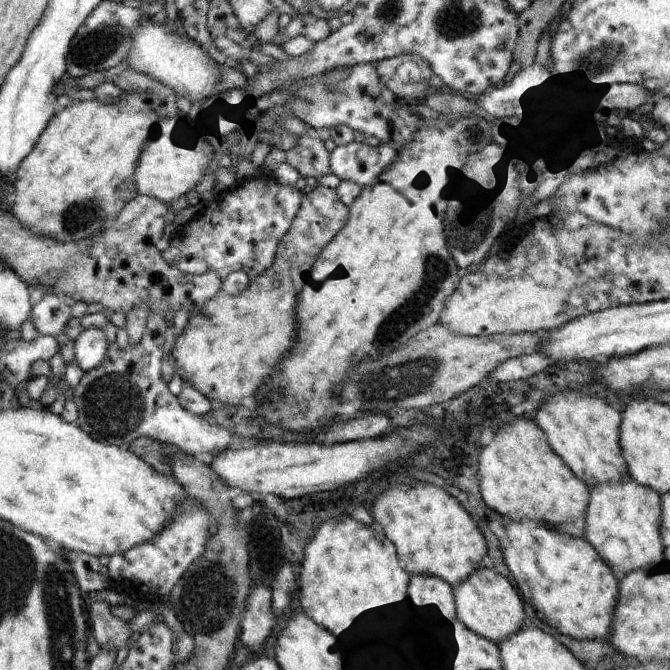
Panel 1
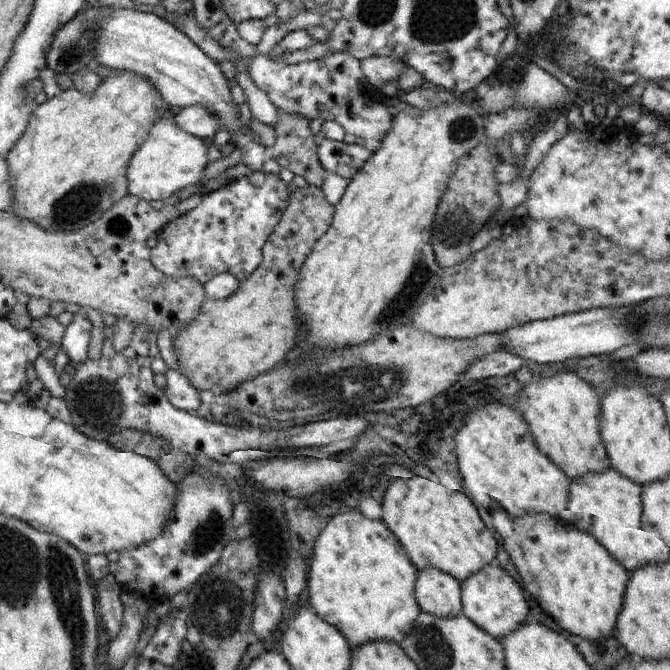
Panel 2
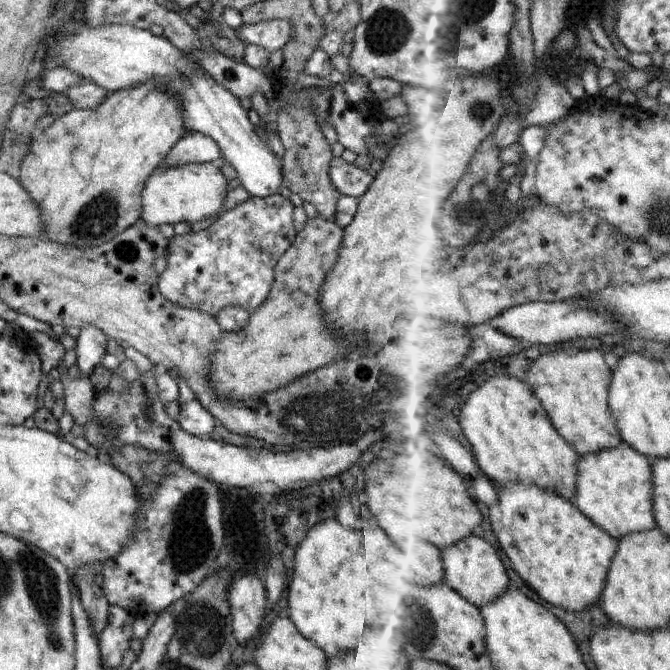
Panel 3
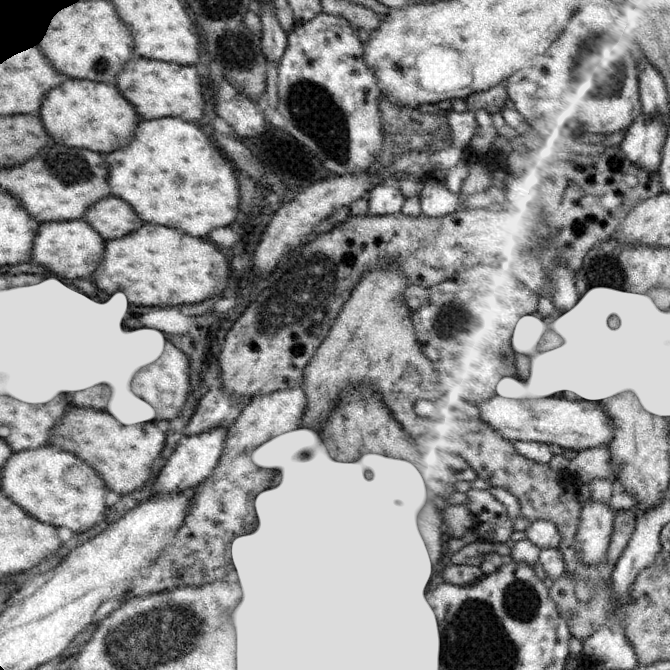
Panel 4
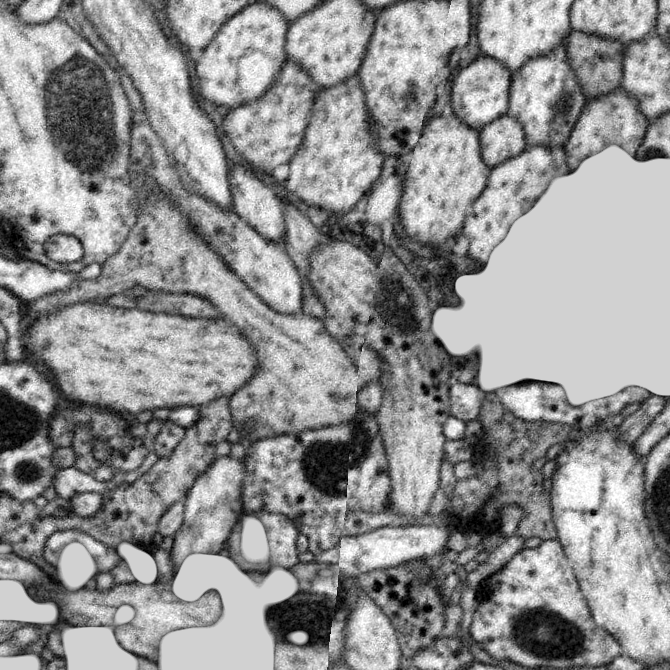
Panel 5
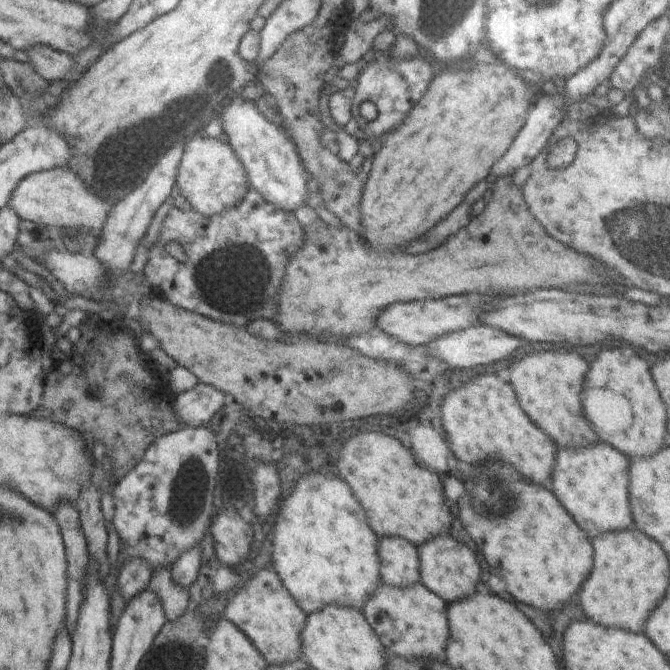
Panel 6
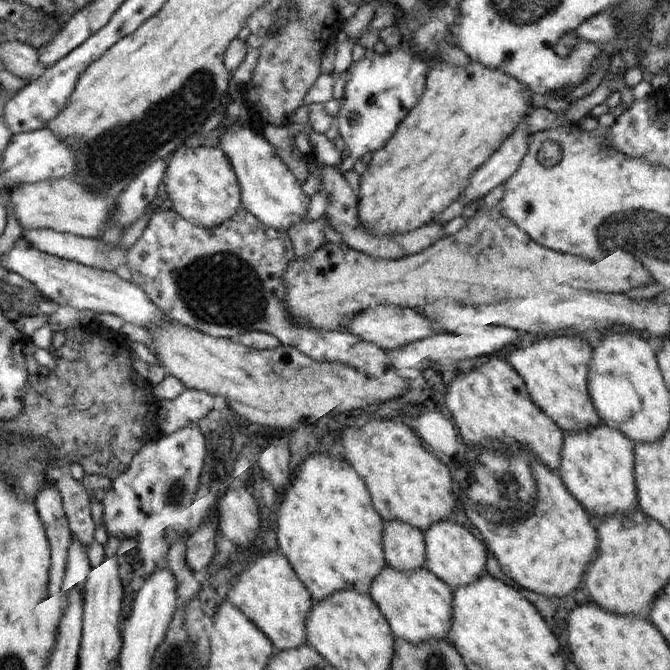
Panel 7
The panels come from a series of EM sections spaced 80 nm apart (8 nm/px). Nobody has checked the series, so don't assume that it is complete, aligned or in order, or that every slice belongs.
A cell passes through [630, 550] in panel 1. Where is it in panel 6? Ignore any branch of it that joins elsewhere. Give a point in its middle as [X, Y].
[592, 484]

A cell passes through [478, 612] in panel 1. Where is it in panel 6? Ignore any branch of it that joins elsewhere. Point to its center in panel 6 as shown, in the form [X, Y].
[446, 566]

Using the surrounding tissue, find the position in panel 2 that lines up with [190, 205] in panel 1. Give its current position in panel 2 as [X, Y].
[177, 202]

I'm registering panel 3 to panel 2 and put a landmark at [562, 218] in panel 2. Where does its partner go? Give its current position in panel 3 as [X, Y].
[578, 200]

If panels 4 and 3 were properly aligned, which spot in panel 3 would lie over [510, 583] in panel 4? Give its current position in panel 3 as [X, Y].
[381, 53]

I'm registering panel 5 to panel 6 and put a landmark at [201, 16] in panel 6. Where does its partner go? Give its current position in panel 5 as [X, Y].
[130, 629]

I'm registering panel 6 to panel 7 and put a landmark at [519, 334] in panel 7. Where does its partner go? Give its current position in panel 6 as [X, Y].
[506, 342]

